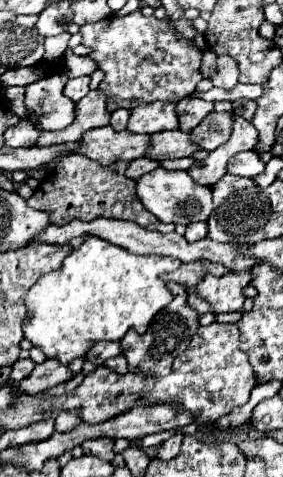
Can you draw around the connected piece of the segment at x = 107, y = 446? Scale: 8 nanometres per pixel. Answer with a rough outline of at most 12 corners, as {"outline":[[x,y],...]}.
{"outline":[[108,437],[84,441],[86,455],[96,455],[104,461],[112,461],[114,441]]}

